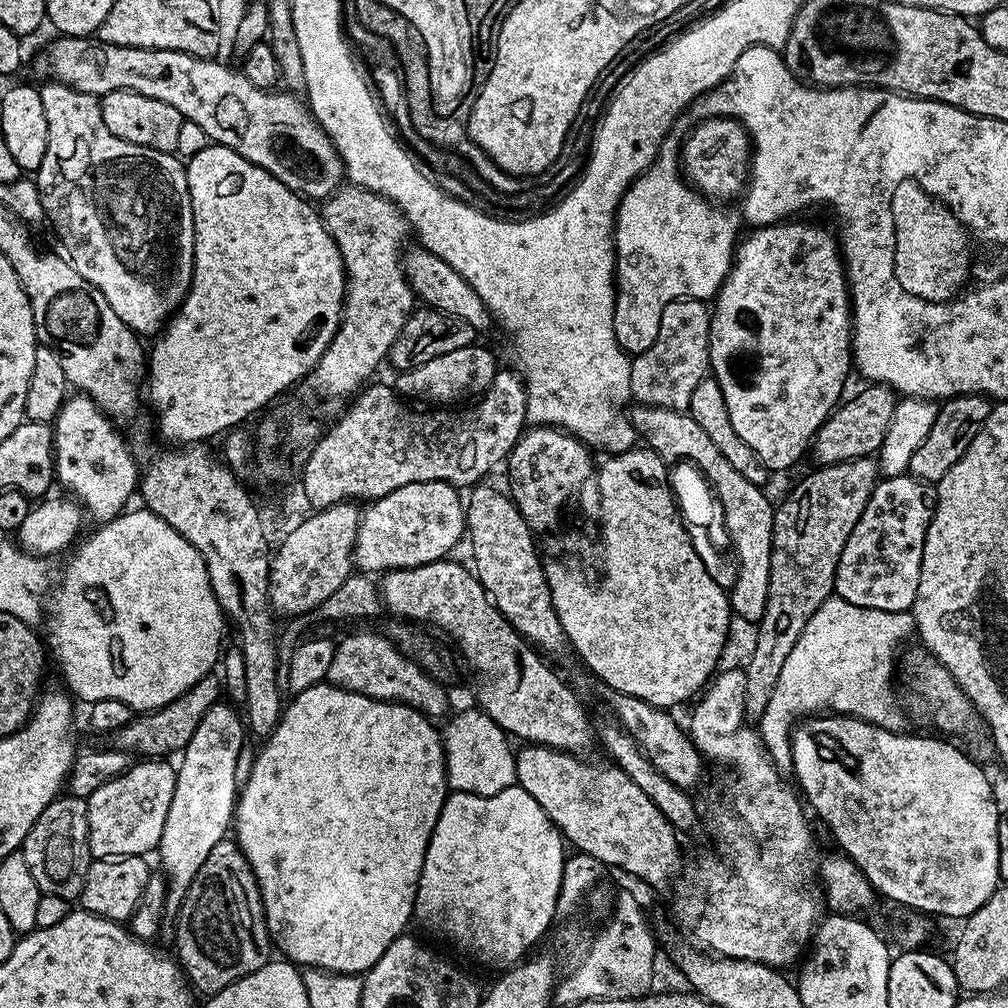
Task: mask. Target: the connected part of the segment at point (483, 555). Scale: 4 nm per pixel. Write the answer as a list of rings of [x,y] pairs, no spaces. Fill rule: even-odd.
[[[481,482],[473,485],[467,493],[469,496],[466,496],[465,529],[468,539],[470,538],[474,562],[474,566],[472,565],[473,573],[495,607],[525,640],[549,657],[567,653],[570,646],[568,636],[562,630],[561,623],[558,622],[557,612],[552,605],[552,592],[549,589],[549,582],[545,578],[543,559],[540,560],[536,550],[536,544],[533,540],[535,539],[534,533],[526,520],[522,518],[521,512],[518,511],[511,497],[502,490],[501,493],[487,484]]]

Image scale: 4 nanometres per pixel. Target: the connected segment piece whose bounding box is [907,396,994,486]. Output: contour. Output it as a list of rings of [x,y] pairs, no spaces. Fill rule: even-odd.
[[[953,396],[951,400],[943,401],[938,407],[938,418],[934,418],[934,427],[926,437],[926,442],[922,442],[922,446],[918,446],[918,451],[910,458],[907,475],[933,486],[939,484],[942,478],[946,478],[950,466],[954,466],[954,462],[966,454],[970,442],[974,442],[974,434],[982,430],[993,407],[993,401],[987,396]]]

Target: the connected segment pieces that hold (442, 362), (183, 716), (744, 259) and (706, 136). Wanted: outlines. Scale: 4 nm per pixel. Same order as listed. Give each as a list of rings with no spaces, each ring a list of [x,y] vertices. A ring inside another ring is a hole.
[[[473,344],[424,362],[422,366],[410,371],[400,372],[394,387],[399,395],[422,396],[434,401],[434,404],[451,404],[454,400],[481,395],[496,376],[498,365],[493,354],[486,348]]]
[[[209,674],[198,681],[186,694],[182,694],[165,708],[145,711],[137,715],[126,726],[111,733],[110,740],[117,749],[129,754],[137,754],[144,758],[168,758],[171,752],[183,753],[185,746],[194,738],[194,730],[198,730],[198,722],[214,706],[222,696],[222,680],[219,675]]]
[[[781,222],[779,224],[766,224],[751,229],[748,237],[741,239],[736,245],[732,268],[728,272],[724,284],[714,297],[711,305],[712,321],[710,322],[710,334],[708,335],[708,363],[711,375],[722,386],[722,398],[726,398],[726,410],[730,410],[730,423],[758,454],[758,458],[773,473],[784,472],[792,468],[809,451],[812,437],[816,431],[824,425],[824,419],[832,413],[833,408],[841,403],[845,395],[844,383],[848,380],[848,371],[854,368],[852,359],[852,310],[850,307],[850,293],[848,290],[848,278],[844,270],[844,261],[840,246],[835,235],[832,236],[824,228],[816,224],[792,224],[796,222]]]
[[[713,118],[699,121],[697,128],[682,140],[682,171],[689,184],[712,202],[732,200],[745,191],[750,179],[752,141],[739,120]]]

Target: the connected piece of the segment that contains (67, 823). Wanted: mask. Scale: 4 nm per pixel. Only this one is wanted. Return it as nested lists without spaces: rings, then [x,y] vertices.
[[[64,794],[52,800],[50,806],[38,814],[38,822],[30,826],[22,851],[26,866],[30,866],[30,874],[34,874],[34,882],[38,882],[43,895],[69,902],[79,901],[86,874],[94,859],[88,841],[87,799]]]

